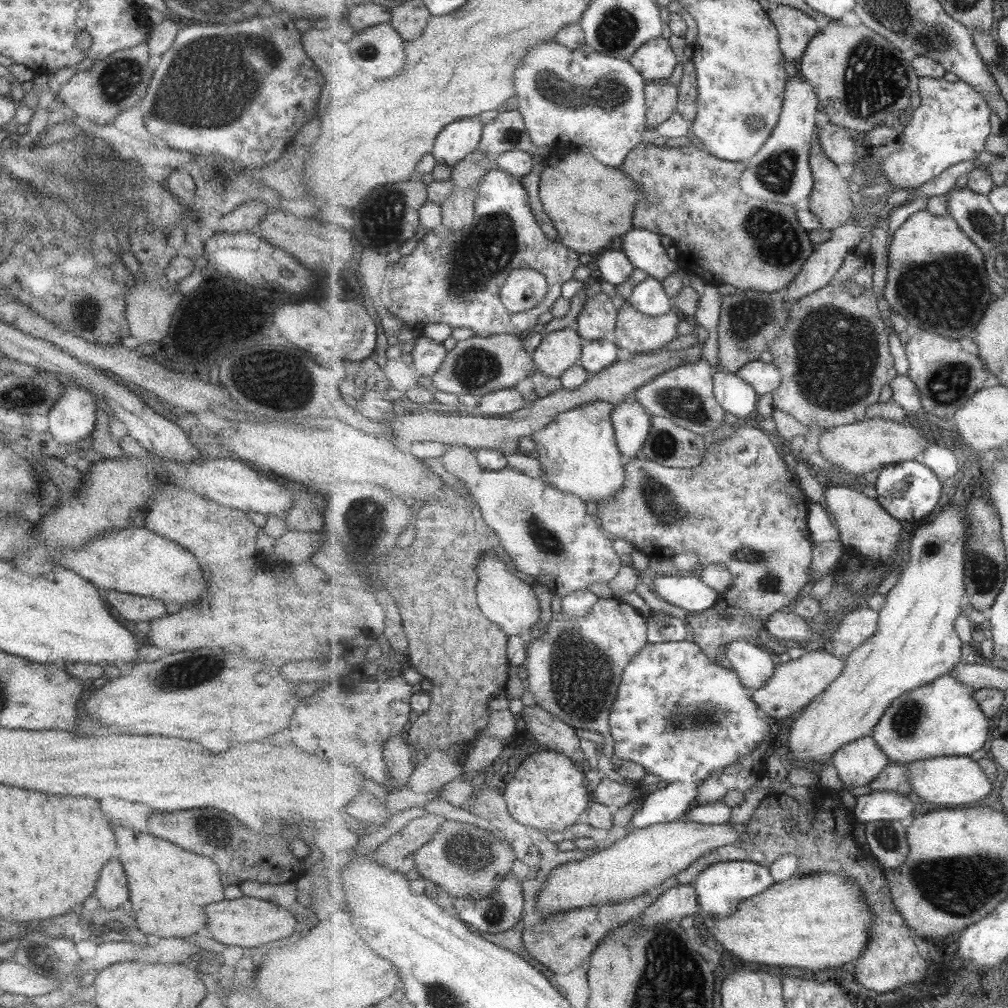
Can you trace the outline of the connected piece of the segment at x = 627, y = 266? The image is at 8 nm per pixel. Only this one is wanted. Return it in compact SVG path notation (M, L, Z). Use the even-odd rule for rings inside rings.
M611 248L599 256L597 265L601 279L615 287L626 284L636 269L623 250L617 251Z

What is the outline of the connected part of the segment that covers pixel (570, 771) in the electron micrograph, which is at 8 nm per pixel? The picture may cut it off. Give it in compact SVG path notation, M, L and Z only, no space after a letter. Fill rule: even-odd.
M540 748L531 753L505 788L504 797L510 816L515 821L540 831L555 832L566 830L575 822L585 820L593 801L585 773L584 767L562 752Z

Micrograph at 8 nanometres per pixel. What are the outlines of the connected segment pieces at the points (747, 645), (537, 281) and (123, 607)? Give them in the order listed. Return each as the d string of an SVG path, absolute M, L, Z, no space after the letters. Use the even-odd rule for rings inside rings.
M732 642L728 646L728 657L733 663L732 669L750 691L763 688L777 669L774 654L755 642Z
M525 267L514 270L500 292L504 305L511 314L527 312L547 301L548 279L544 274Z
M107 591L102 596L103 602L117 610L119 616L131 622L153 620L159 616L165 616L165 605L157 598L147 598L137 594L129 594L117 591Z

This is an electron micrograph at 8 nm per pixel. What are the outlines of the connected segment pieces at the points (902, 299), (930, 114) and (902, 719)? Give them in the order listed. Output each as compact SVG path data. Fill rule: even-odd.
M927 208L916 211L896 230L889 249L886 299L895 312L905 316L915 326L913 330L930 330L931 333L959 340L965 340L965 336L975 336L975 328L983 320L994 292L992 282L989 284L986 257L960 227L957 219L949 214L937 216Z
M921 78L919 93L922 95L922 103L910 113L911 121L903 130L905 143L902 149L881 161L881 168L888 174L893 187L910 191L931 182L957 163L976 160L986 150L993 114L984 96L964 80L949 82L945 78Z
M949 672L931 684L920 686L896 698L874 729L872 737L889 756L891 763L901 765L943 756L971 756L985 746L989 738L989 720L981 710L981 705L975 700L973 690Z

